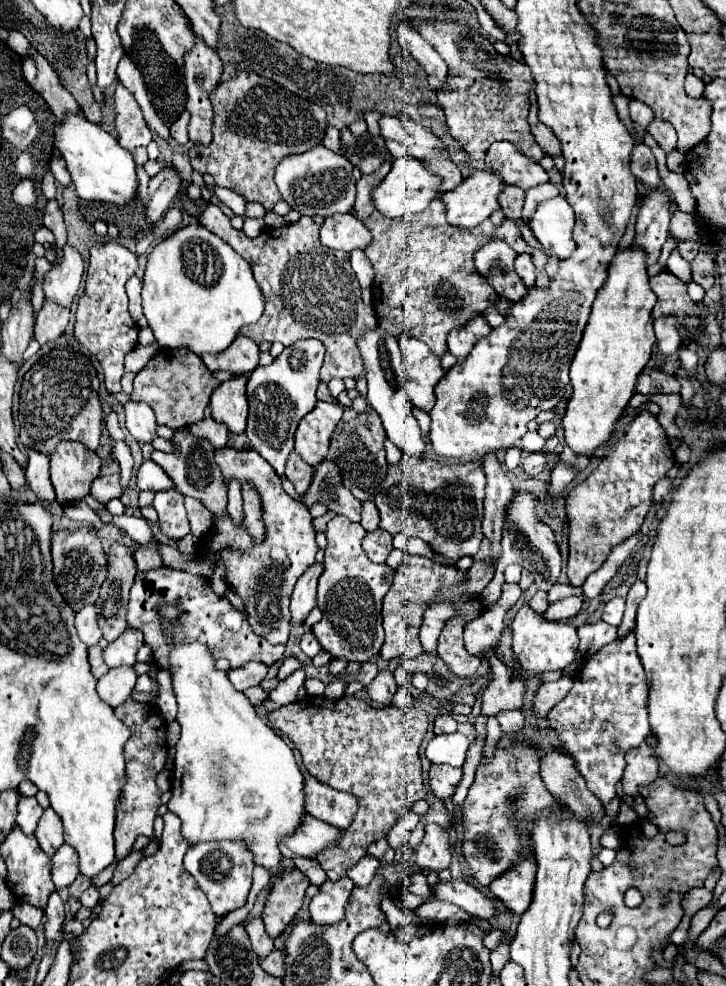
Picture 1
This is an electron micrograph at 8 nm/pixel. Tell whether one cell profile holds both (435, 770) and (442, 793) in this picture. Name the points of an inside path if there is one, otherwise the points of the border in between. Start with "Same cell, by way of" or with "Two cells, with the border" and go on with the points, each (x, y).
Same cell, by way of (444, 782)

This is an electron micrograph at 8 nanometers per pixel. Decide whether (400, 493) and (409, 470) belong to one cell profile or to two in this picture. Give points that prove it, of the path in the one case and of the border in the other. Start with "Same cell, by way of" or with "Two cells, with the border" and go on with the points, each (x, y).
Same cell, by way of (404, 482)

